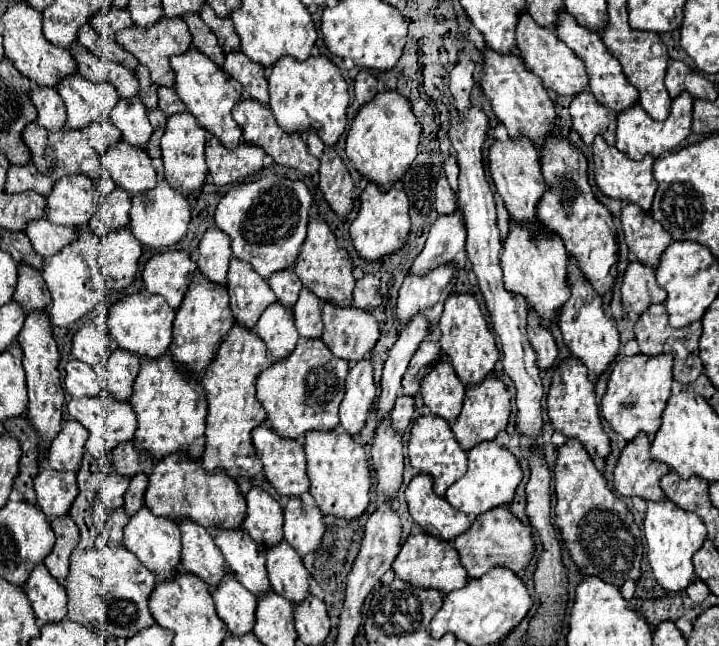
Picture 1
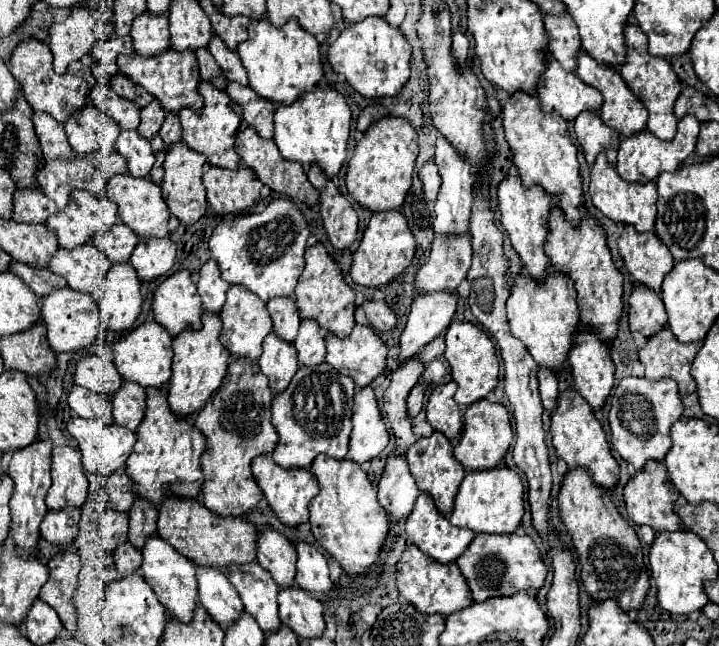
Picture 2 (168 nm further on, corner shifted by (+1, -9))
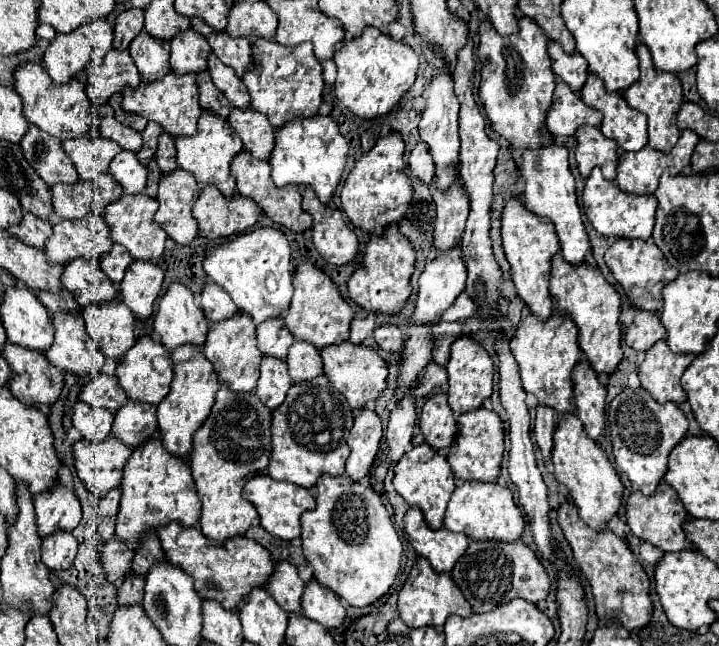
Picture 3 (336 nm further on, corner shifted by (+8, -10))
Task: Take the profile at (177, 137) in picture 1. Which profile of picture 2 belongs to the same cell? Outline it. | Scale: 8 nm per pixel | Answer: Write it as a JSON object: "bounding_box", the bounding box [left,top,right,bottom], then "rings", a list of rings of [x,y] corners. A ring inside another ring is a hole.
{"bounding_box":[162,143,206,225],"rings":[[[176,143],[172,147],[168,147],[166,153],[166,161],[164,161],[164,179],[162,179],[162,197],[170,209],[170,213],[182,223],[182,225],[192,225],[196,223],[200,217],[204,217],[206,213],[206,189],[202,185],[202,167],[204,167],[206,159],[188,149],[188,145],[184,143]]]}

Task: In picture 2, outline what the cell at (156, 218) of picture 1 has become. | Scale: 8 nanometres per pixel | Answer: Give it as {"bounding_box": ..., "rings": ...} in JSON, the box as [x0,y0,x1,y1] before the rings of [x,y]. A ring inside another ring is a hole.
{"bounding_box":[130,239,176,283],"rings":[[[140,239],[136,245],[130,265],[134,267],[138,279],[142,283],[156,281],[164,277],[176,259],[176,243],[166,239]]]}

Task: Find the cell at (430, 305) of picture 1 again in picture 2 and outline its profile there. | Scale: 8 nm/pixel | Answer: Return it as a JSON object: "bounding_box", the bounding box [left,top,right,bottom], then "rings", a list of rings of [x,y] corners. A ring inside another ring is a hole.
{"bounding_box":[414,235,472,293],"rings":[[[470,235],[464,237],[434,237],[430,259],[418,269],[414,287],[418,293],[430,293],[438,289],[456,291],[470,269],[472,249]]]}

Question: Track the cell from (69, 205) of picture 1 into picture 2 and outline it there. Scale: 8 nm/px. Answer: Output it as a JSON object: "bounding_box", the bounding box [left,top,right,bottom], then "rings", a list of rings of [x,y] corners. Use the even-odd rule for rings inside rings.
{"bounding_box":[46,191,118,249],"rings":[[[74,191],[64,211],[52,215],[46,223],[56,233],[60,247],[76,249],[96,233],[106,233],[118,223],[118,209],[112,201],[100,199],[86,191]]]}

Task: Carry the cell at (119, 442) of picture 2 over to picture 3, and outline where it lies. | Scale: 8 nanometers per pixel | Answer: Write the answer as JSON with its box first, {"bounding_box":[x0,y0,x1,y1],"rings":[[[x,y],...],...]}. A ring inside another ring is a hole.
{"bounding_box":[73,436,129,496],"rings":[[[115,436],[105,438],[101,444],[87,442],[85,438],[73,444],[77,476],[97,496],[105,496],[111,488],[121,484],[121,470],[129,456],[129,446],[119,442]]]}

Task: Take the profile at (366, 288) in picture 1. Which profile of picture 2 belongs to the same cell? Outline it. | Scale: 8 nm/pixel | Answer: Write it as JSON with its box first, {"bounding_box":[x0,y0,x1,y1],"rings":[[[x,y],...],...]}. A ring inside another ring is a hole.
{"bounding_box":[362,301,396,333],"rings":[[[366,301],[362,305],[368,321],[370,321],[370,327],[378,333],[384,333],[384,331],[392,331],[396,327],[396,315],[394,311],[388,307],[386,301]]]}

